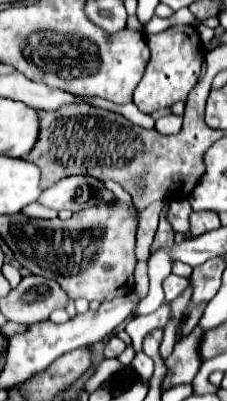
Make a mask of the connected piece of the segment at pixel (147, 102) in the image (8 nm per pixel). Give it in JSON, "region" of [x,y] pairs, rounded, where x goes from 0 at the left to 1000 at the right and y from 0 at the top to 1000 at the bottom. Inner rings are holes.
{"region":[[[758,65],[705,85],[643,90],[643,105],[670,125],[670,140],[608,219],[590,224],[590,259],[626,279],[670,284],[696,269],[740,269],[767,254],[828,244],[828,229],[855,219],[881,190],[881,170],[899,155],[899,115],[855,65]]]}

